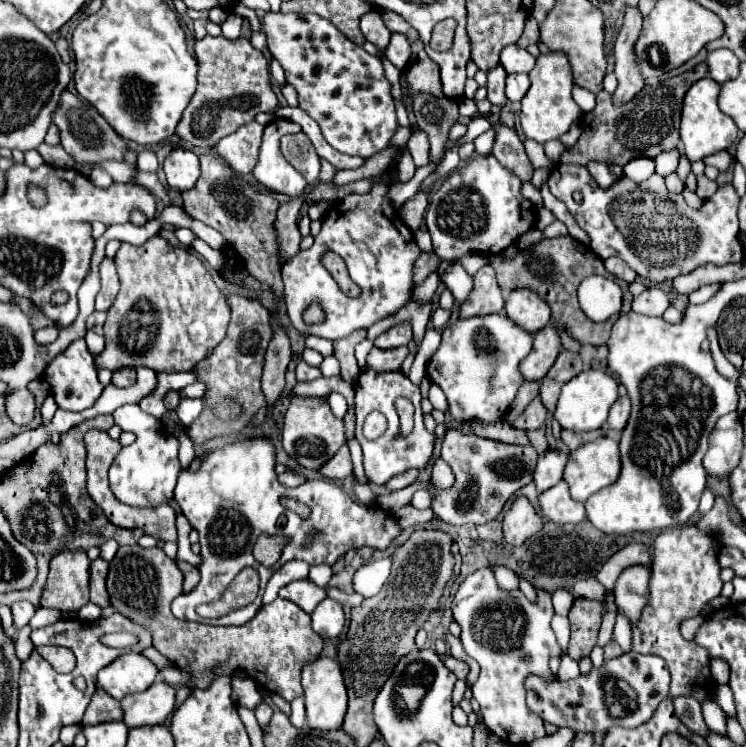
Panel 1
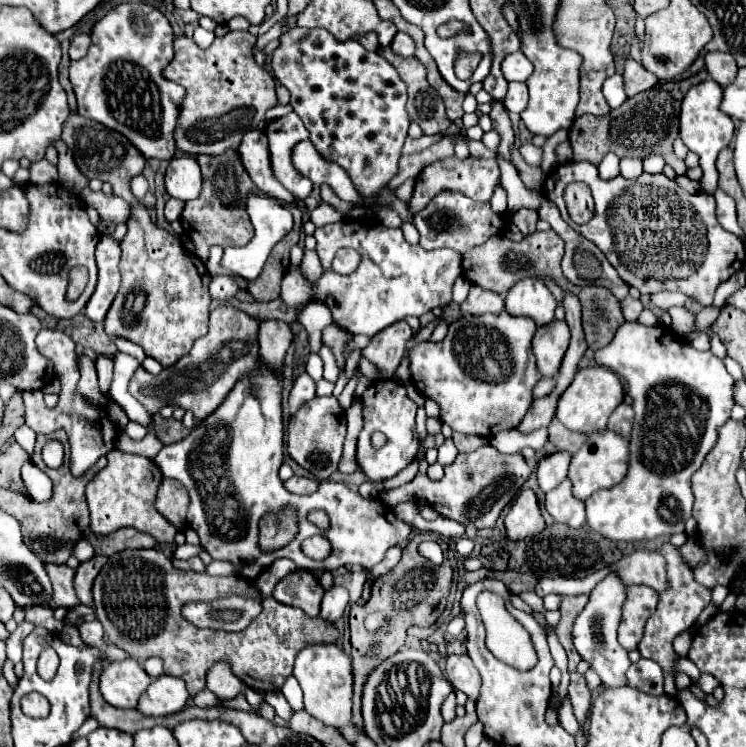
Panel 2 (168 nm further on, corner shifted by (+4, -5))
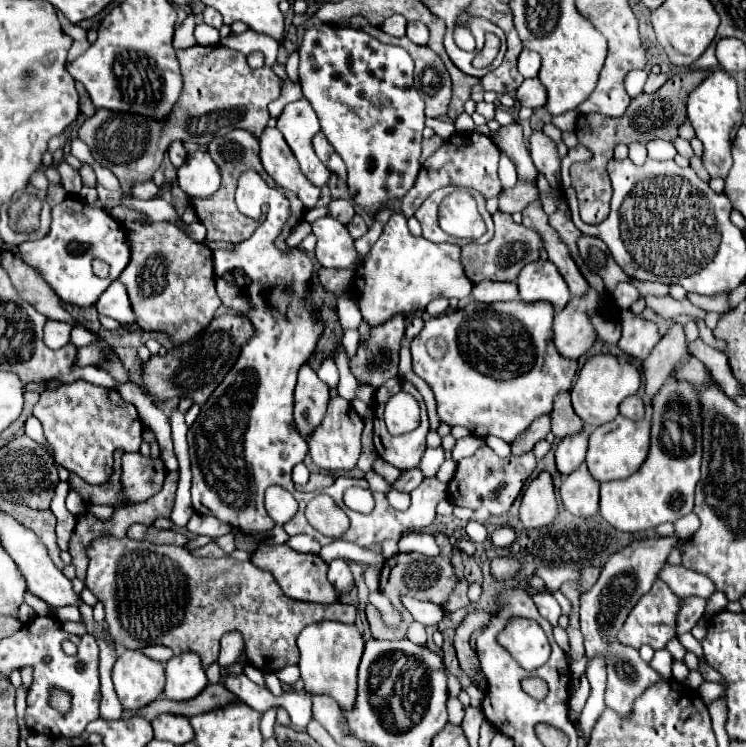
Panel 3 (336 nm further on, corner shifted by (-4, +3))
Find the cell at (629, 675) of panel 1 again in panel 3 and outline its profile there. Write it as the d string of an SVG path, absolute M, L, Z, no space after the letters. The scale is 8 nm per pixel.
M656 650L654 658L648 662L648 666L652 670L656 670L658 674L662 674L664 680L672 678L672 672L670 672L670 668L672 668L672 656L670 656L668 650Z

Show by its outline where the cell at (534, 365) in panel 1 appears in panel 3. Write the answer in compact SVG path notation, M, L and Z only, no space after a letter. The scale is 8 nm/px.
M590 288L584 298L572 298L554 314L554 346L564 358L578 360L592 348L596 332L590 320L596 314L598 294L594 288Z

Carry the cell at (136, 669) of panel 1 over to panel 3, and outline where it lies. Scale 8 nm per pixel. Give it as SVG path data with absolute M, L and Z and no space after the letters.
M126 650L114 664L112 680L122 706L136 710L162 694L164 666L142 652Z

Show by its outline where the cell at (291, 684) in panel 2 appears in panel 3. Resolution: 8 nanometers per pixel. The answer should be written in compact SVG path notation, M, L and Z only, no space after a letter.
M286 666L286 668L278 670L276 676L278 676L282 682L294 686L294 684L300 680L300 670L298 670L298 666Z

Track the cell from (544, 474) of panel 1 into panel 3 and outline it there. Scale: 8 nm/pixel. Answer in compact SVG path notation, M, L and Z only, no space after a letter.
M582 430L580 434L566 436L558 448L556 448L556 468L562 476L568 476L572 470L576 470L586 456L588 450L588 434Z

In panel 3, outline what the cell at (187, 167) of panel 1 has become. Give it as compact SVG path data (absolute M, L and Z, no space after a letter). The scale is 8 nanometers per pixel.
M196 150L196 152L188 154L186 162L178 168L178 184L186 194L190 194L190 198L208 198L220 188L218 166L214 164L214 160L210 158L210 154L206 150Z

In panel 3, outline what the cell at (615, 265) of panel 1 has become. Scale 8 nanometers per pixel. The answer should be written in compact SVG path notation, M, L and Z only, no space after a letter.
M653 295L644 296L644 300L648 308L652 308L658 316L668 318L668 320L672 320L674 316L680 316L680 314L688 314L688 316L693 318L698 317L705 319L707 314L706 311L694 306L694 304L688 302L688 300L678 302L678 300L670 298L670 296L666 296L666 298L656 298L656 296Z

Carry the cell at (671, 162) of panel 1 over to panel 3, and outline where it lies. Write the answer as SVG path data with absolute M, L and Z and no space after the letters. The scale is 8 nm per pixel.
M654 140L646 144L646 148L648 148L648 158L652 160L672 160L676 156L676 148L664 140Z

